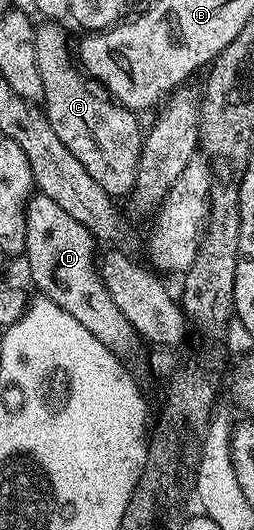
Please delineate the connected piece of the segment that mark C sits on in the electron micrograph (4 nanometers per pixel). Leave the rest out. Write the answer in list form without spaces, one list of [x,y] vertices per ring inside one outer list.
[[[42,22],[34,29],[34,45],[36,46],[36,66],[40,70],[40,82],[44,82],[44,98],[41,107],[44,109],[52,129],[64,146],[76,156],[77,161],[88,170],[92,176],[113,198],[126,198],[134,191],[138,159],[142,153],[144,128],[138,125],[139,117],[129,108],[123,107],[112,99],[109,92],[98,83],[90,79],[76,63],[72,55],[72,40],[66,37],[66,32],[58,22]]]

